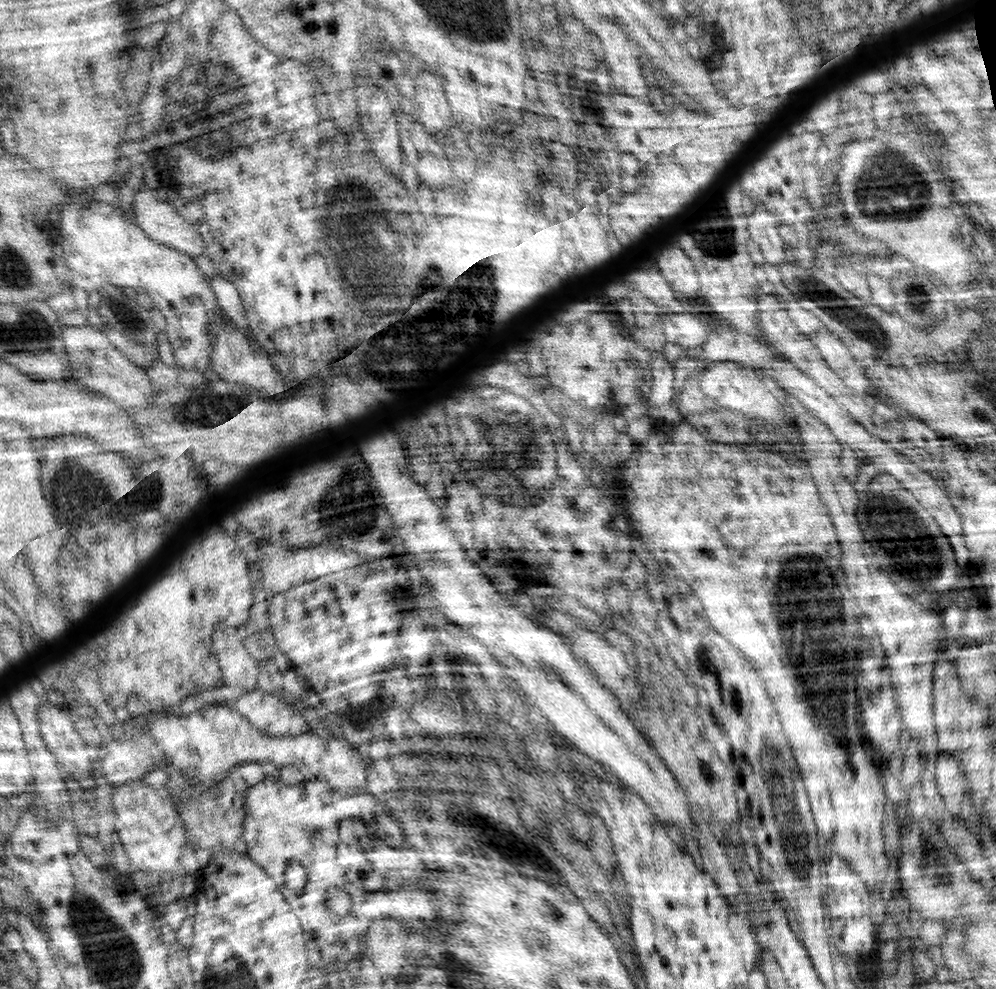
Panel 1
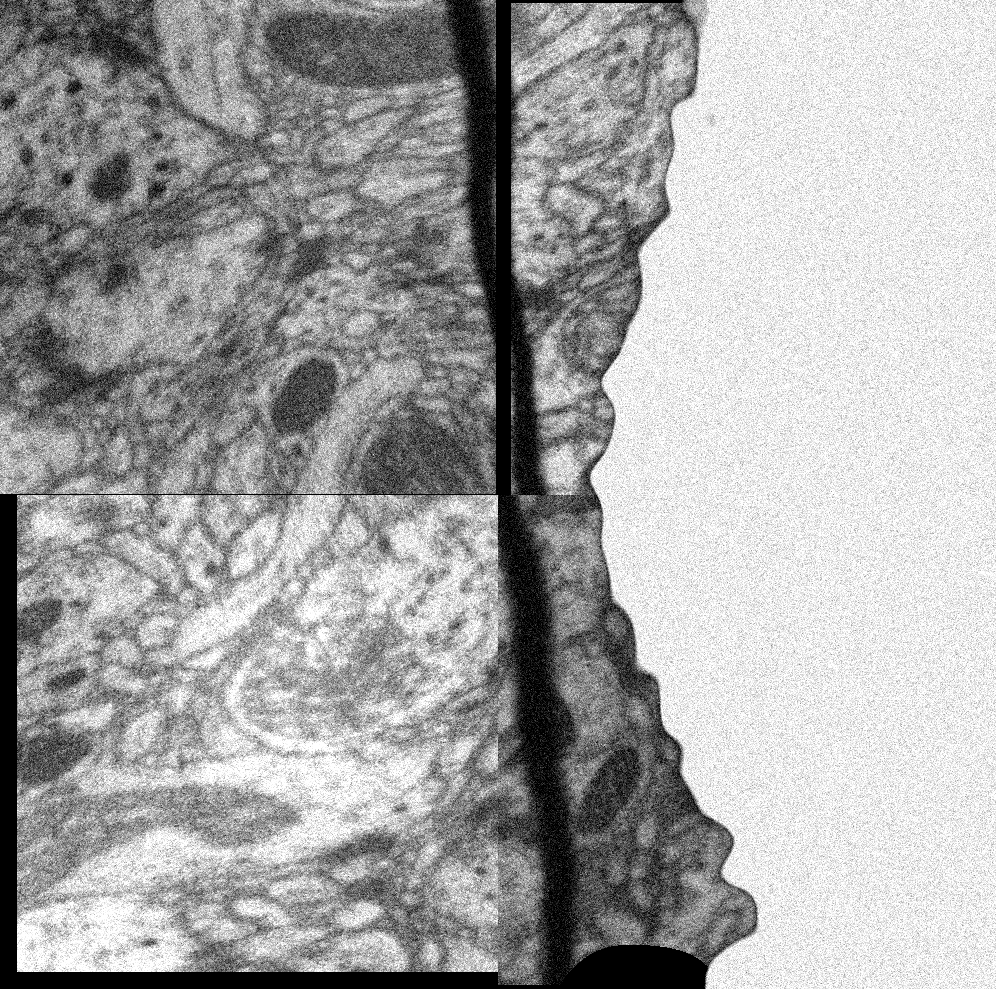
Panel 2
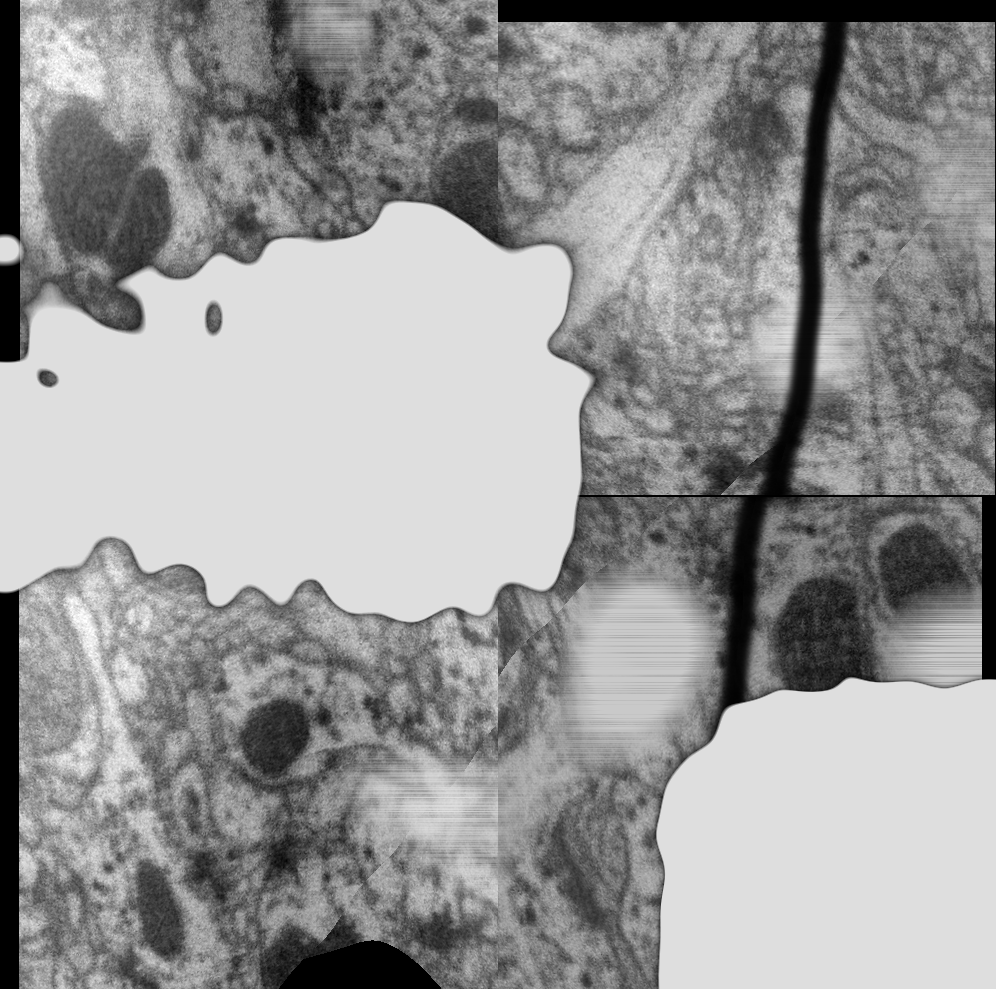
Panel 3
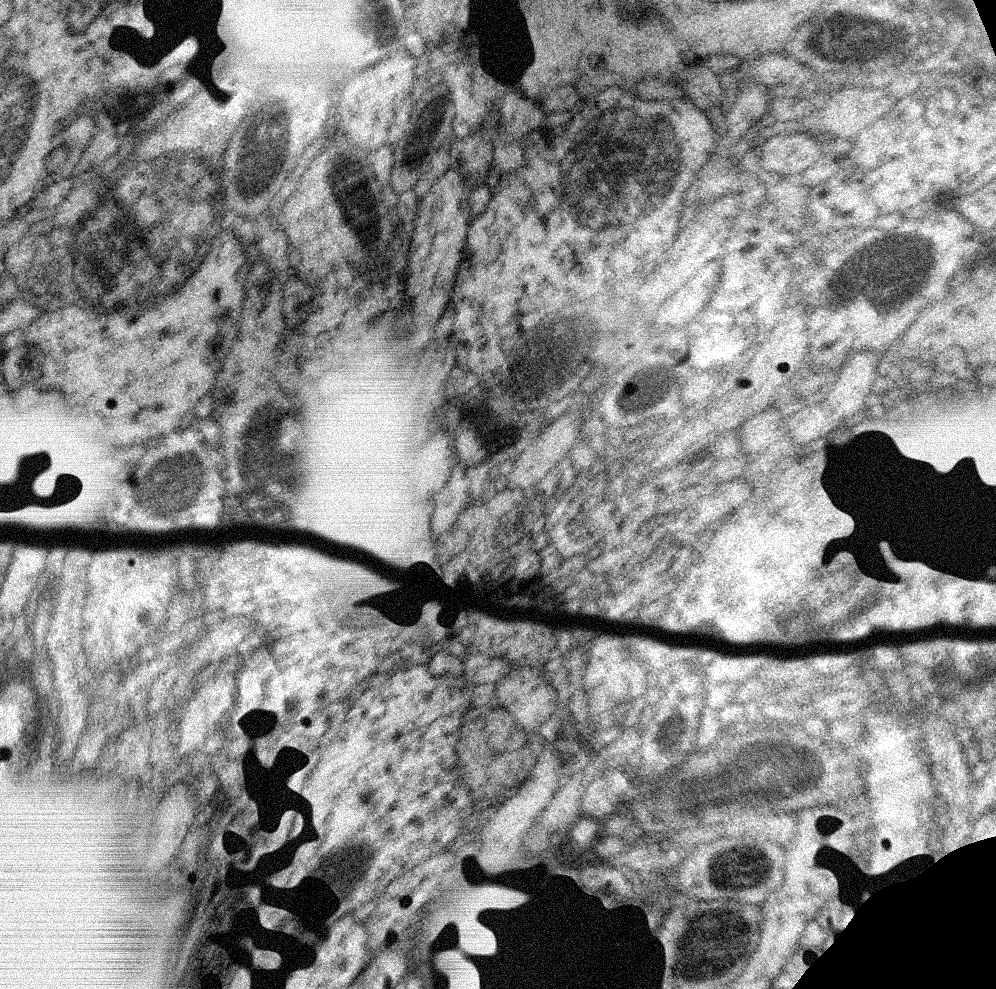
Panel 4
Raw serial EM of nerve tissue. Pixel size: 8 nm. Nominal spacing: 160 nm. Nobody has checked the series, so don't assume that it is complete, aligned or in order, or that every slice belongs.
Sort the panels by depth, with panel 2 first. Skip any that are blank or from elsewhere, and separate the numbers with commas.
2, 4, 1, 3

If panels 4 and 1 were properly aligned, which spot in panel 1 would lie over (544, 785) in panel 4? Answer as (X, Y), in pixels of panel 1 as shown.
(809, 407)

